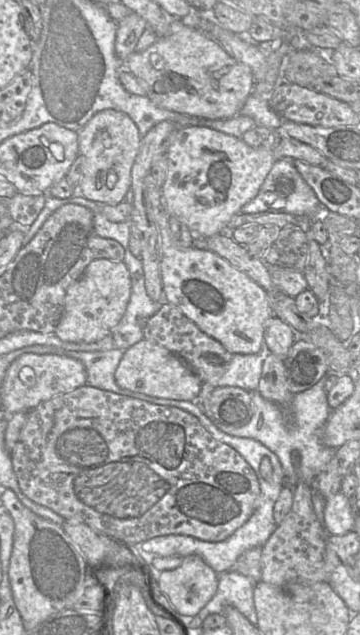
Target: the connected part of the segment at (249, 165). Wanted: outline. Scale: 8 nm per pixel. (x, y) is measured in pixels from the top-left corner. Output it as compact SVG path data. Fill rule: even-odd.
M205 126L180 128L172 136L166 155L168 173L161 189L169 214L202 237L210 237L228 230L227 225L231 218L239 214L244 204L256 197L275 161L283 157L290 157L314 166L321 166L324 162L330 161L312 146L288 136L284 136L275 149L267 151L254 149L241 138Z

